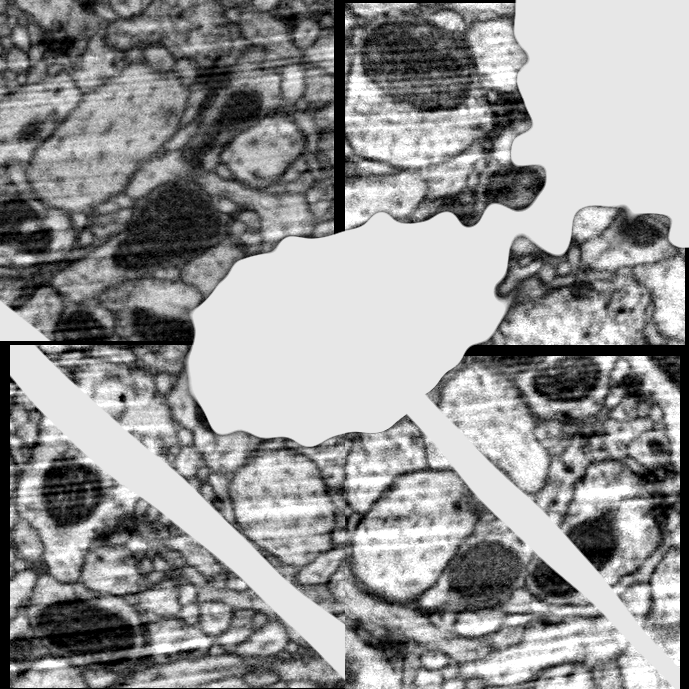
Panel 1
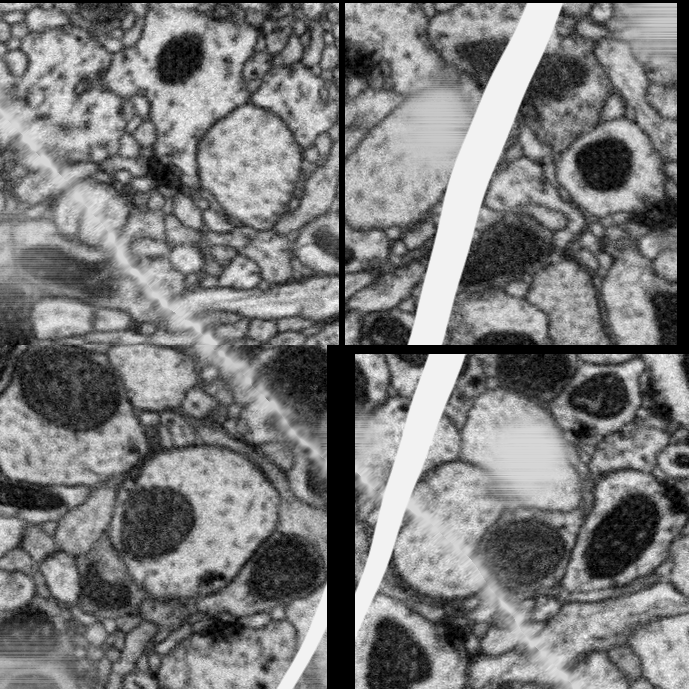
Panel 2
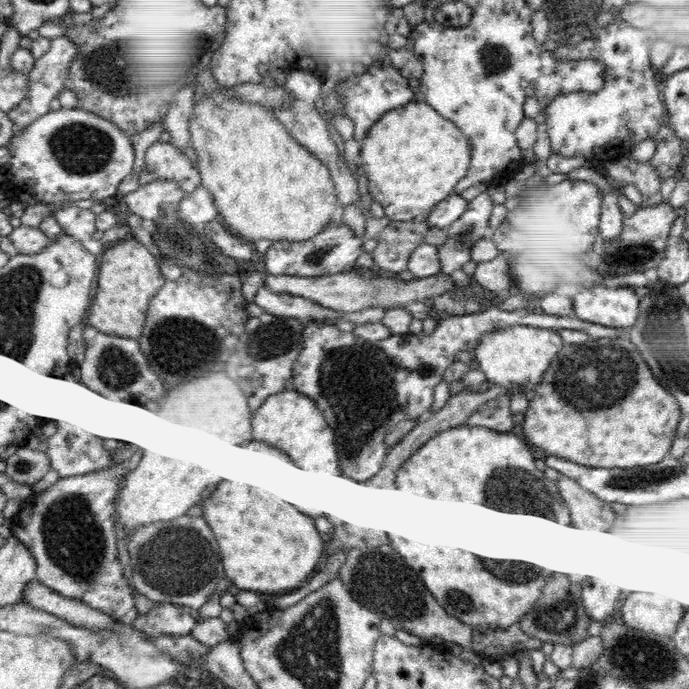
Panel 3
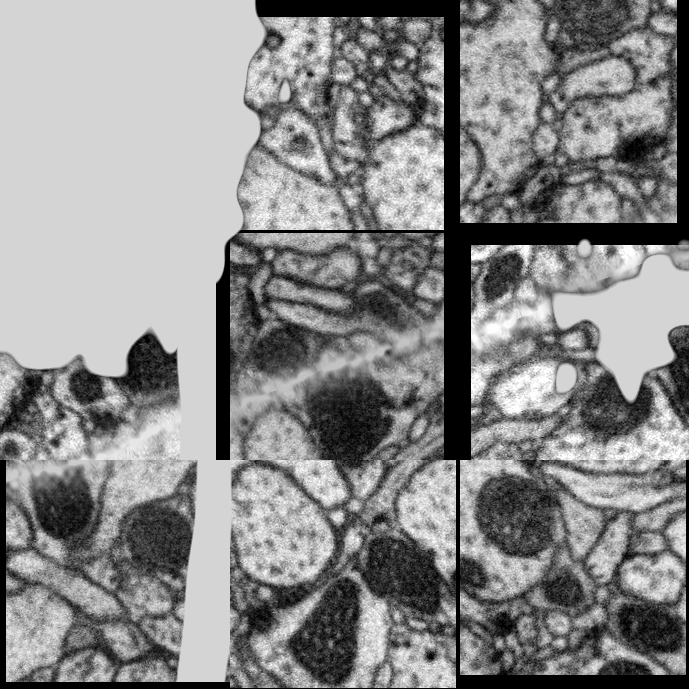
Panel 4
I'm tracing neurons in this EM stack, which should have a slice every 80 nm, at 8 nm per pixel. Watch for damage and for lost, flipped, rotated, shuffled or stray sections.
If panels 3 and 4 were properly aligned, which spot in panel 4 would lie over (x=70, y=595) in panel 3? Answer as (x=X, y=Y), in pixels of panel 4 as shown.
(x=62, y=564)

